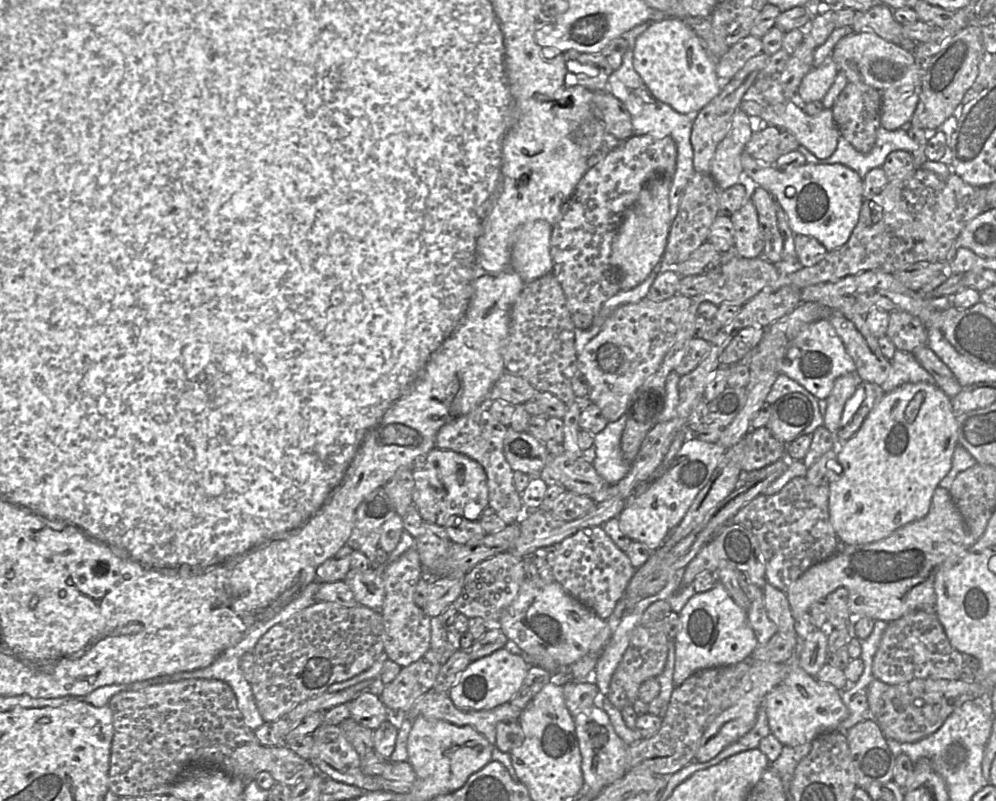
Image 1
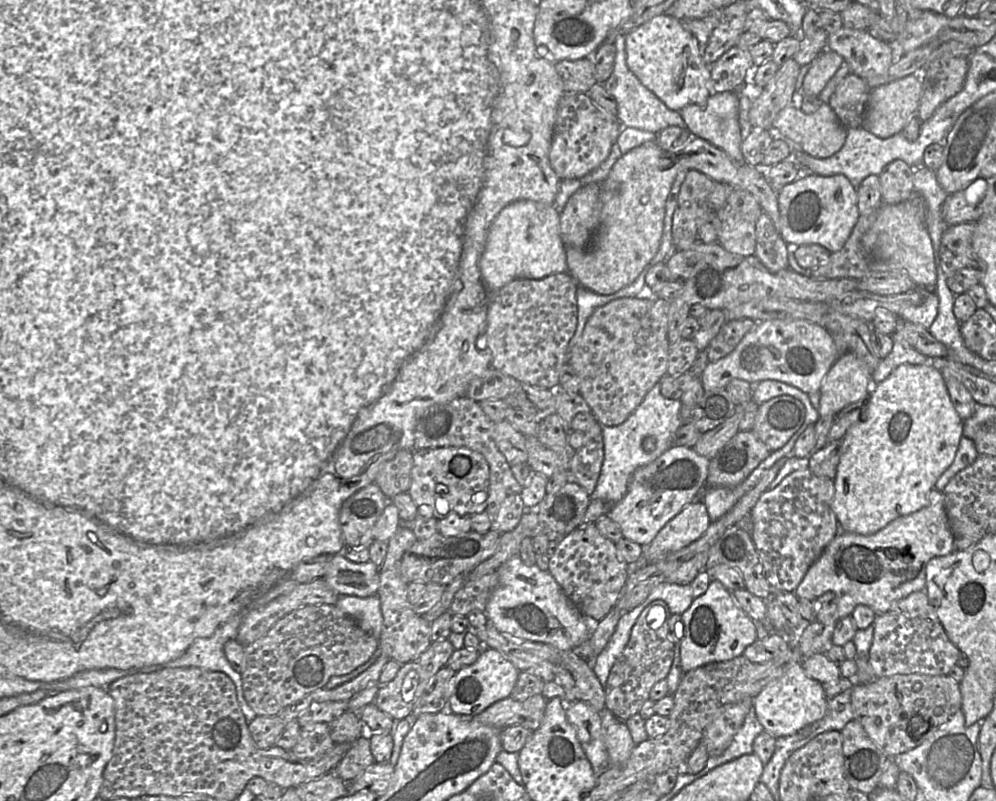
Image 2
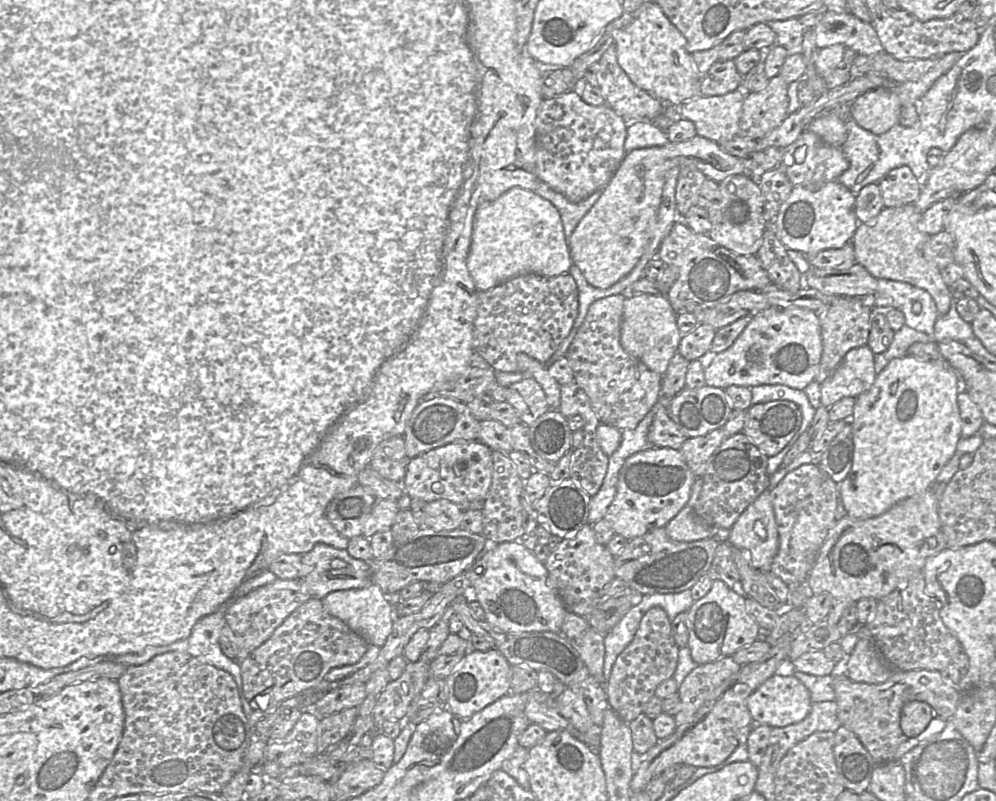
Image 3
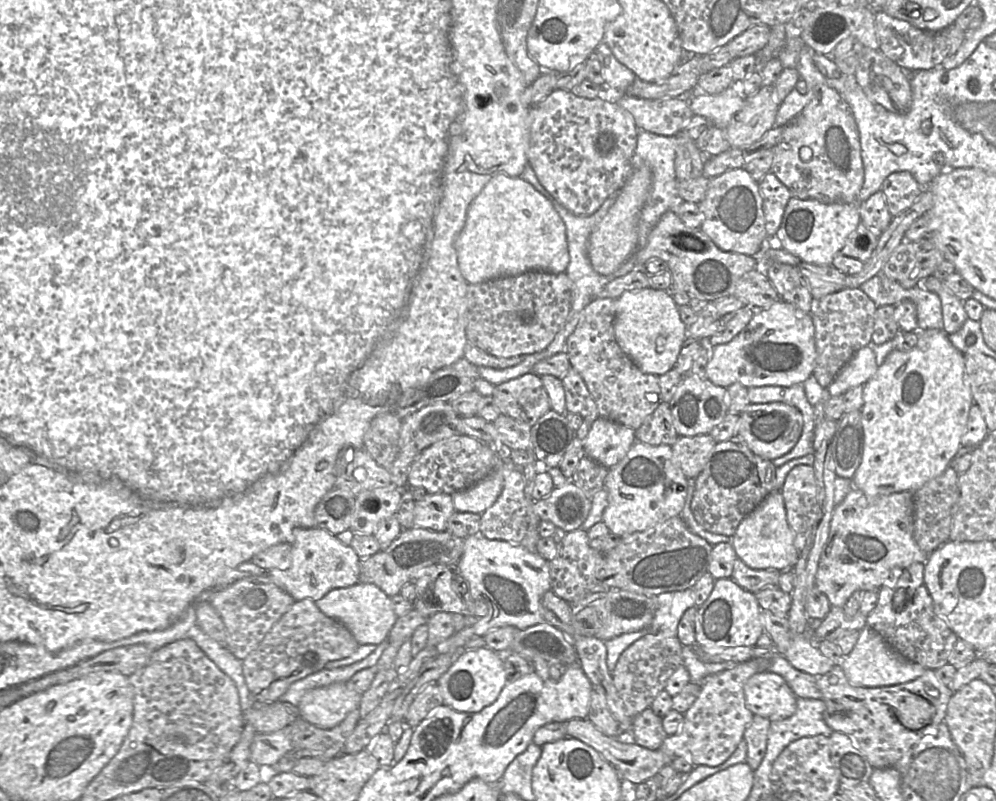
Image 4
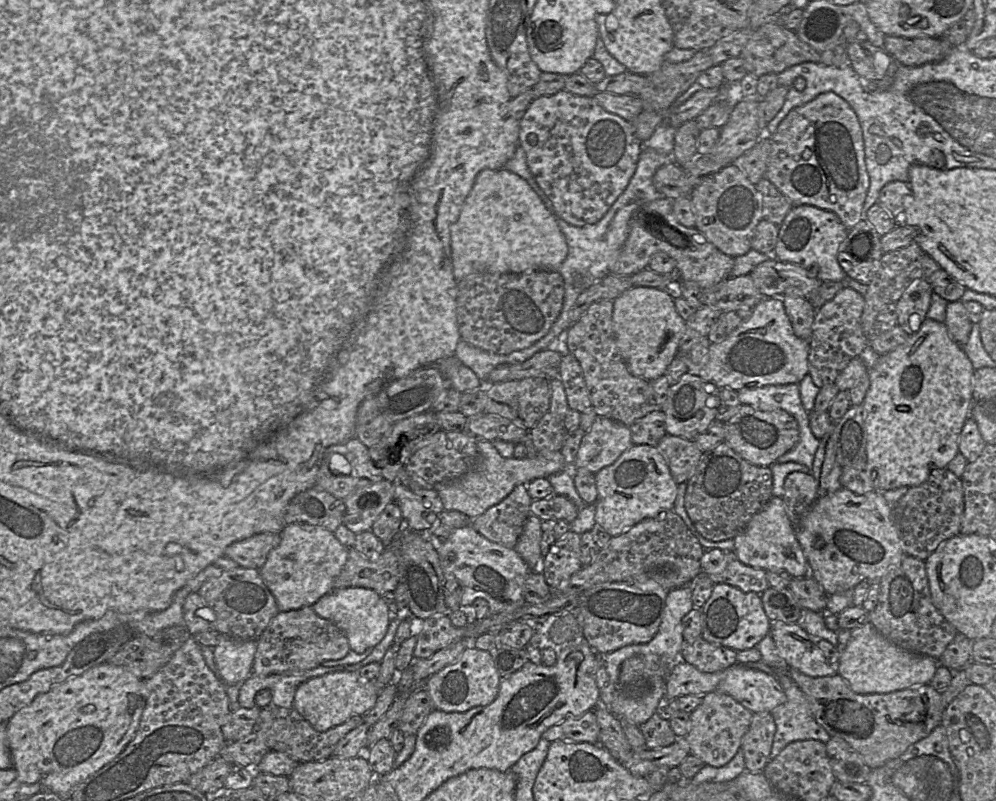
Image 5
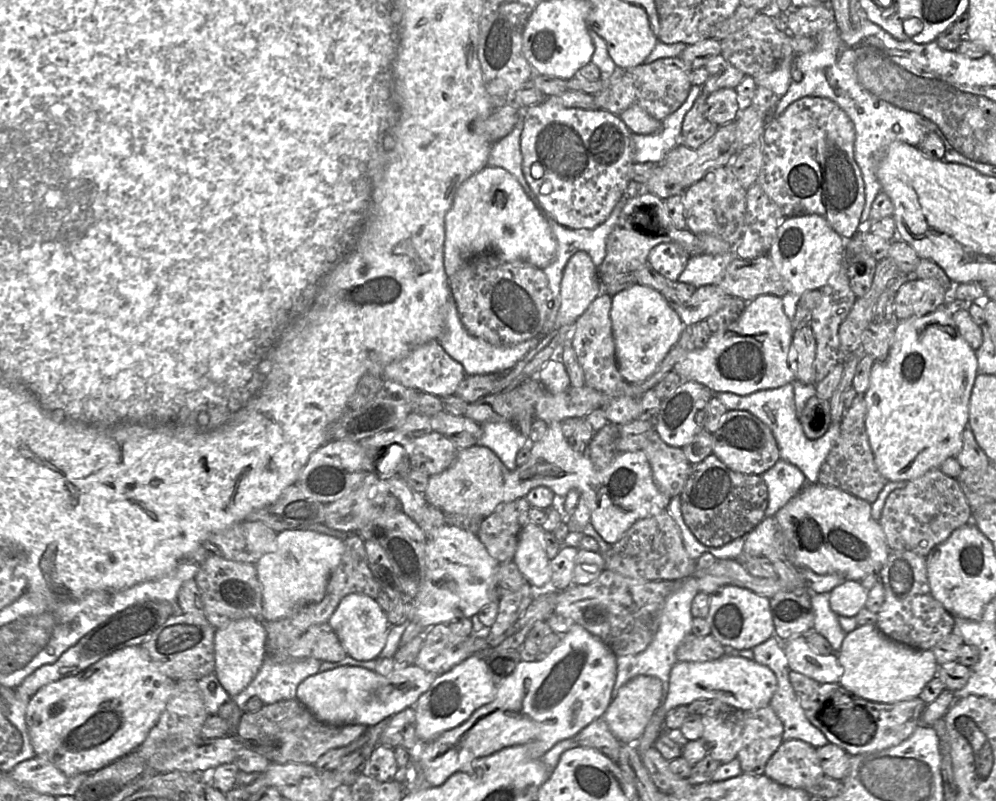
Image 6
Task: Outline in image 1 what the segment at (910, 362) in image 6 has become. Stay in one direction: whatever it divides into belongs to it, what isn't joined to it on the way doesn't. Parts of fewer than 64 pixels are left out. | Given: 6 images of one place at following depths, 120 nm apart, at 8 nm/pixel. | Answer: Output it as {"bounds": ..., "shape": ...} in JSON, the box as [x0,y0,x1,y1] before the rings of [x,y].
{"bounds":[828,382,958,545],"shape":[[[926,382],[906,383],[889,393],[885,393],[878,405],[870,411],[856,434],[845,442],[842,450],[838,454],[838,462],[841,465],[841,475],[828,485],[830,522],[837,537],[844,545],[860,545],[880,541],[890,536],[898,528],[920,520],[928,514],[935,489],[952,467],[953,454],[958,445],[957,416],[958,414],[953,409],[951,398],[936,384]]]}

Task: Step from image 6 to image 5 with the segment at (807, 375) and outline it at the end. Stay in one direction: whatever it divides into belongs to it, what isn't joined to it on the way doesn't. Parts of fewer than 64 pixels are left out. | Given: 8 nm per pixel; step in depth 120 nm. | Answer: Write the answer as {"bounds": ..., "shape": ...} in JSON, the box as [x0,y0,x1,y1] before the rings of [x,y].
{"bounds":[782,295,816,341],"shape":[[[784,295],[782,300],[794,334],[803,340],[809,341],[816,313],[810,300],[791,295]]]}

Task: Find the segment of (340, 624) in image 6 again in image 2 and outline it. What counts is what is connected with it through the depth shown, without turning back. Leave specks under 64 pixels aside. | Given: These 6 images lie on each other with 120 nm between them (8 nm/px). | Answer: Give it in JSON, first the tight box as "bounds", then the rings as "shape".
{"bounds":[335,594,383,640],"shape":[[[377,594],[366,598],[340,595],[335,606],[352,617],[361,629],[379,640],[383,616]]]}

